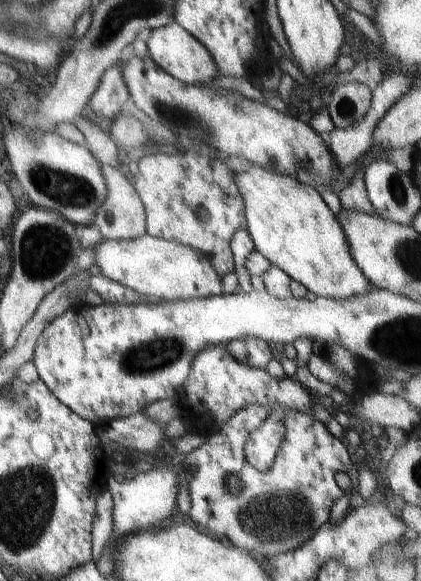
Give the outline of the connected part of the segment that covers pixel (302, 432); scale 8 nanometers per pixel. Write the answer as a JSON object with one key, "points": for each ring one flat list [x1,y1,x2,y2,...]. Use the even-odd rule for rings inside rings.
{"points":[[246,404,238,412,234,412,220,430,208,435,206,442,200,448,186,454,184,466,192,466,189,474,190,498,192,504,192,520,206,528,210,533,224,536,236,547,246,551,254,551,266,558,295,550,304,542,314,537,314,534,329,522,330,510,335,501,349,494,336,484,335,476,339,472,348,473,353,464,343,442,334,438,328,432,325,424,318,422,308,414,290,410,284,418,283,442,278,448,273,466,267,472,260,472,253,468,245,458,244,445,250,431,260,428,262,422,268,418,270,408],[236,476,240,480,240,492,230,494,226,488,226,478]]}

